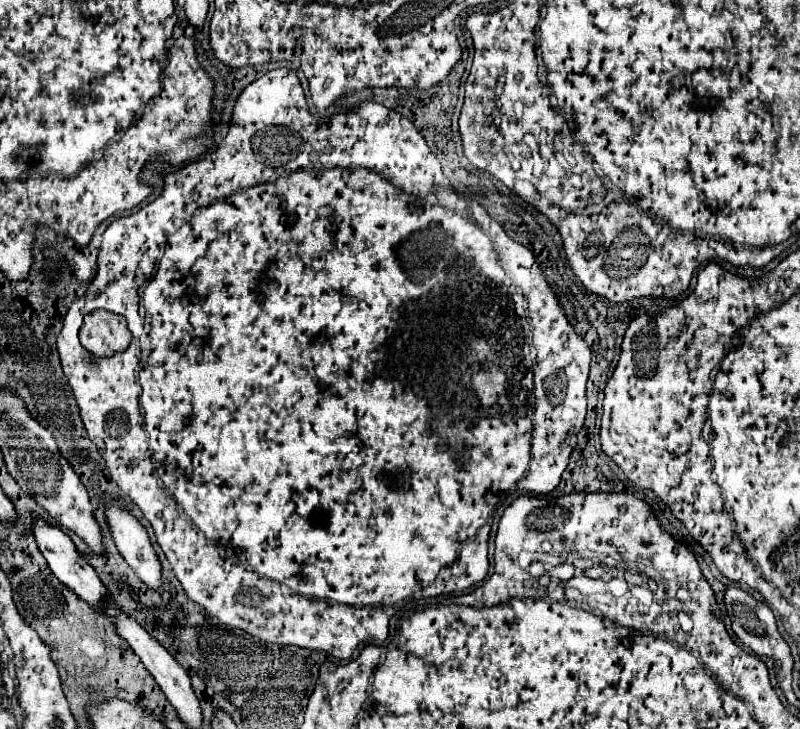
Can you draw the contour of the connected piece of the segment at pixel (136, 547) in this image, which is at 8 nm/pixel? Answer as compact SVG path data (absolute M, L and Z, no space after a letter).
M106 509L114 543L134 573L154 591L162 587L162 565L148 539L146 529L124 509Z

